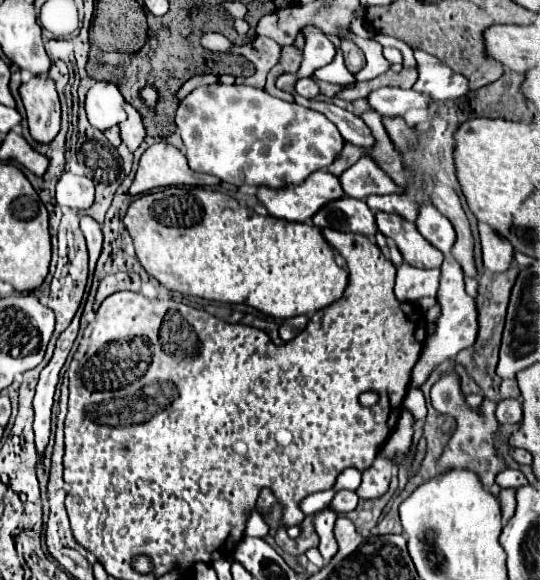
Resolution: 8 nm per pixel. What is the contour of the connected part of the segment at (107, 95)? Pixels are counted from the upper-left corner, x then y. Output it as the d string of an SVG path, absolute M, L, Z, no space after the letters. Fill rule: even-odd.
M97 80L85 98L85 110L91 126L97 130L107 130L119 122L125 120L125 110L123 110L123 96L119 88L111 82Z

